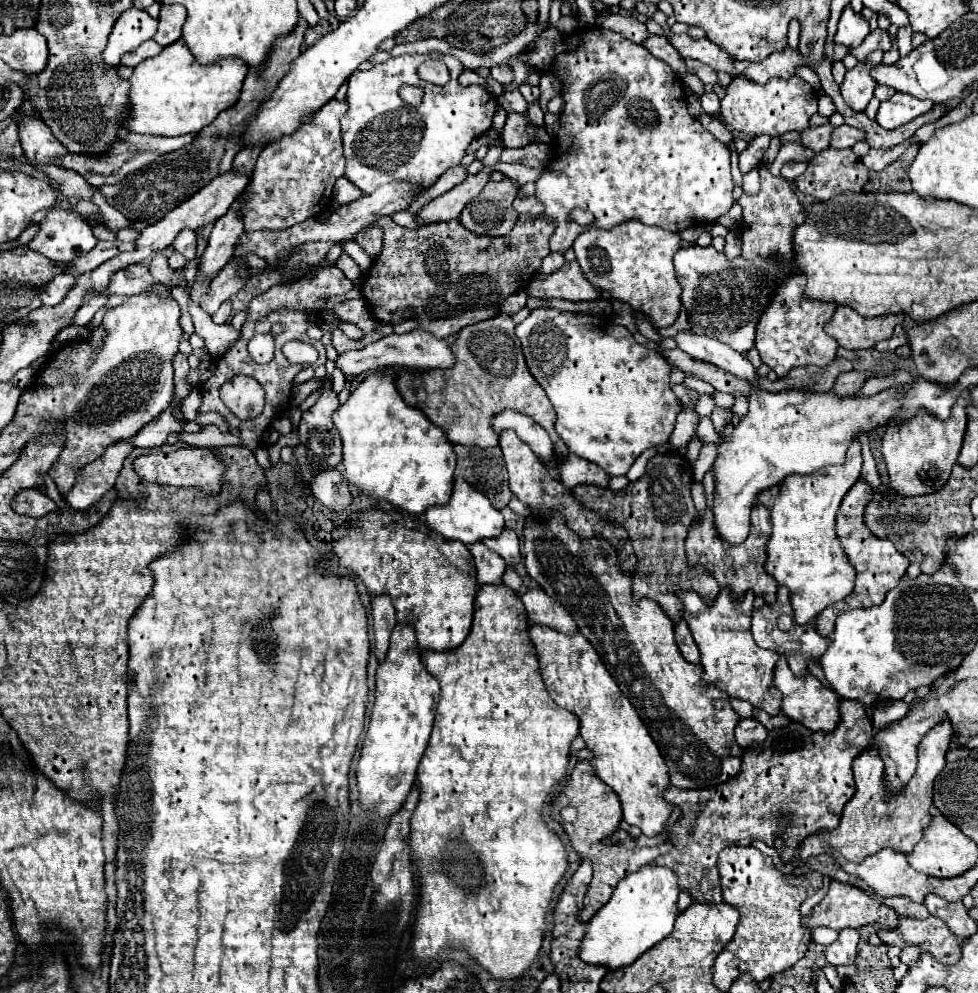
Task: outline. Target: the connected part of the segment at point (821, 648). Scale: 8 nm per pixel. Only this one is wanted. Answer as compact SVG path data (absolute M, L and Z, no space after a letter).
M780 585L774 605L764 605L760 609L754 609L754 613L752 613L752 635L754 635L754 639L756 639L756 643L760 647L766 647L766 649L772 649L776 653L786 655L790 669L796 675L802 675L802 673L806 673L806 663L810 659L818 659L818 653L826 651L826 645L830 645L830 639L822 637L816 629L810 629L808 625L804 625L804 627L802 625L794 625L792 631L782 631L778 627L778 617L784 613L784 607L788 603L790 603L788 601L788 589L784 585Z

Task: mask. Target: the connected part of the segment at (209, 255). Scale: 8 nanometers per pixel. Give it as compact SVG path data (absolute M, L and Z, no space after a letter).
M228 209L228 213L214 223L208 247L200 255L198 273L202 277L216 277L218 271L226 265L226 261L234 255L240 237L242 237L242 221L238 221L238 217L234 217L234 213L230 213Z

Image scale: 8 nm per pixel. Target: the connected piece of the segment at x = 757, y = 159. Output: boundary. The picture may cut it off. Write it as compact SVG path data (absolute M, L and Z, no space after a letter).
M754 137L748 141L746 151L740 153L740 171L752 171L762 163L762 157L768 149L770 137Z

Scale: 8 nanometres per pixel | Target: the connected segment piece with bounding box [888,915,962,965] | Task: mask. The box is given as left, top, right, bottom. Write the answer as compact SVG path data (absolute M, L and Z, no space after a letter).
M930 915L926 919L912 919L912 917L900 917L900 925L890 931L892 939L890 943L904 947L904 945L920 945L926 947L938 961L952 965L962 957L962 943L954 933L948 929L948 925L936 917Z

